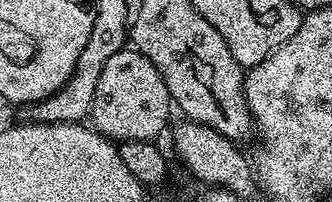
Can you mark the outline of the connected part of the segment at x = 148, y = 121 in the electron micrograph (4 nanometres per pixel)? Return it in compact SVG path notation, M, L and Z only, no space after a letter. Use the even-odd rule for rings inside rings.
M124 49L113 53L101 69L101 78L97 80L97 91L93 93L93 103L89 114L89 123L99 134L112 141L128 143L129 141L158 140L158 135L168 130L167 118L173 112L169 89L157 73L157 65L149 61L140 51Z

